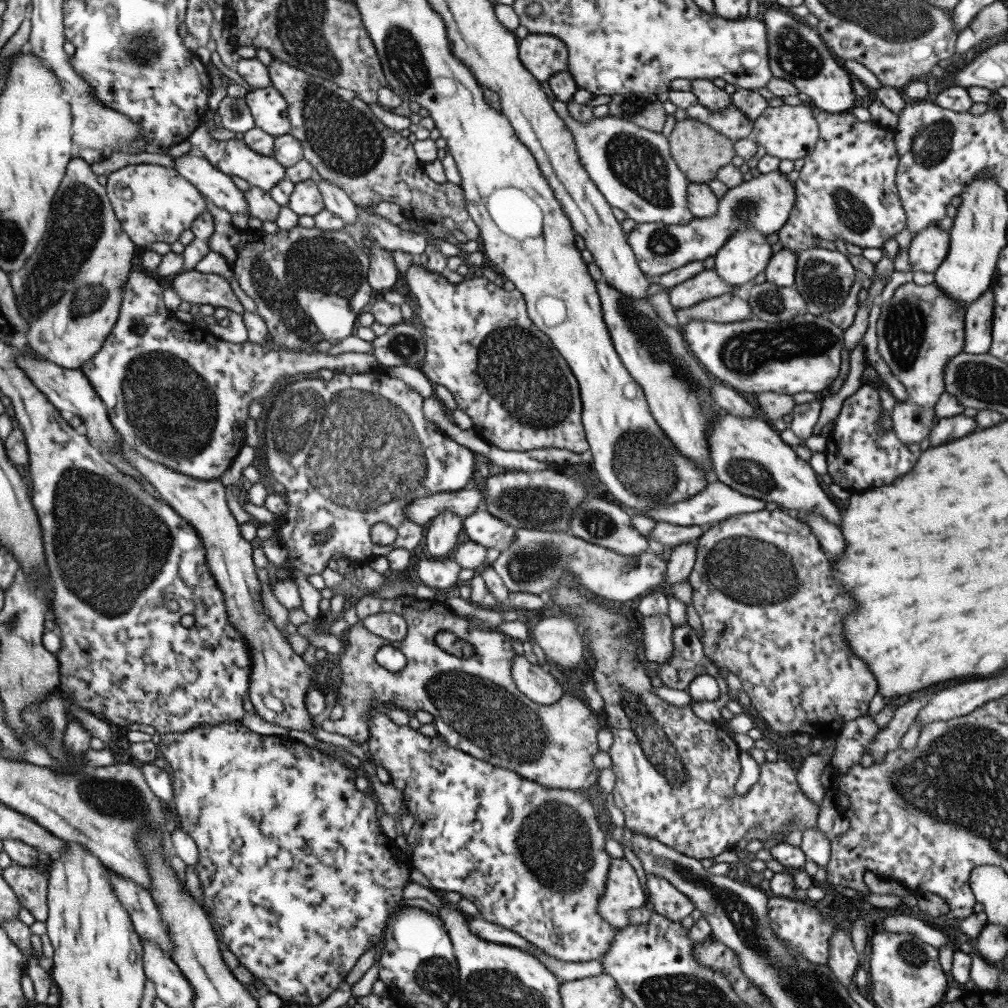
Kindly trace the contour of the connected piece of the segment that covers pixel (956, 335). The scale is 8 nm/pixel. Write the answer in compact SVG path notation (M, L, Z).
M914 281L900 285L889 298L889 303L881 304L880 315L876 324L878 352L882 360L891 368L892 374L898 378L908 392L908 402L932 409L938 398L945 391L944 372L952 357L960 354L965 347L965 308L959 304L934 282L926 286L918 286Z

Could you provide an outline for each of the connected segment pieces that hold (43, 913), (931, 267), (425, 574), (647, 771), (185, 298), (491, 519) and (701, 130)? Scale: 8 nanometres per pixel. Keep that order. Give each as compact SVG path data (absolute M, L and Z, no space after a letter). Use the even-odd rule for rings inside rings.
M39 852L39 862L32 866L20 866L13 863L3 870L4 880L16 893L20 904L29 910L35 920L46 922L48 918L47 884L49 881L47 862L51 858L43 852Z
M928 226L911 240L908 254L911 271L935 272L949 251L949 233L939 226Z
M454 558L444 560L420 560L418 577L424 586L438 589L447 589L456 584L461 568Z
M562 575L558 585L548 593L551 600L562 606L564 616L578 624L578 632L583 637L586 650L592 653L596 660L594 671L590 672L598 694L604 700L602 714L606 719L606 728L612 732L613 743L608 750L611 756L611 769L615 774L613 790L614 804L625 816L628 829L633 834L642 834L654 838L663 845L677 850L684 856L698 859L714 858L730 848L735 849L737 842L746 836L752 827L762 824L766 838L781 836L782 842L790 832L817 826L819 806L816 806L796 782L796 769L788 762L764 761L760 765L758 782L746 794L738 794L736 781L741 773L739 754L741 750L736 745L733 735L717 723L706 722L693 712L692 702L713 702L721 697L722 691L717 680L710 674L700 674L689 684L688 693L691 703L684 707L668 704L656 694L658 688L652 686L652 680L644 667L644 662L638 657L636 644L630 641L629 634L642 636L642 624L636 616L636 626L630 628L630 620L626 620L626 602L614 602L582 589L580 584L570 575ZM792 823L789 828L781 828L783 824Z
M196 270L179 273L171 284L172 290L180 296L181 302L190 304L210 304L227 308L243 316L245 310L229 282L219 274L204 274Z
M483 508L478 509L463 520L464 532L470 541L477 542L487 549L495 547L505 549L515 537L515 530L508 522L496 518Z
M686 118L676 122L668 140L673 160L690 183L708 184L709 181L716 179L718 170L730 164L735 157L734 141L730 141L717 130L695 119Z

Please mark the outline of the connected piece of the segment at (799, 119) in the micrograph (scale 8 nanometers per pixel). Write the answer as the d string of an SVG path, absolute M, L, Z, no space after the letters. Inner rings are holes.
M809 105L800 106L778 106L778 108L766 108L764 113L753 122L751 137L756 144L762 145L766 150L766 155L780 158L780 160L804 159L814 151L818 143L819 127Z

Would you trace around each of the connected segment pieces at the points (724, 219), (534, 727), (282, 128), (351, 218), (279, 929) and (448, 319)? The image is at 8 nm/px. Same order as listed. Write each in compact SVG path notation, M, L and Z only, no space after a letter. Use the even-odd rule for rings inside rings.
M779 170L760 174L740 186L729 188L719 199L716 215L707 218L694 218L684 226L664 225L663 223L637 223L627 235L640 270L647 276L662 276L689 262L704 261L715 256L734 232L750 226L770 236L786 225L795 205L795 188L786 174Z
M360 589L352 591L358 618L365 621L366 617L380 612L394 612L408 622L408 636L396 642L390 642L382 637L372 636L369 630L358 622L344 632L343 647L339 665L342 670L342 681L340 684L340 705L344 707L342 718L334 722L322 722L320 727L329 733L347 736L355 744L364 744L370 736L368 721L373 708L377 704L395 704L398 708L414 714L417 710L425 710L433 716L433 725L437 730L439 738L444 739L446 744L471 754L483 761L512 769L522 778L537 782L547 789L564 789L579 791L589 789L598 780L600 769L593 763L593 754L598 748L596 735L601 726L598 723L598 713L588 708L584 702L580 702L574 696L564 694L562 700L552 705L540 705L529 700L518 690L512 678L511 664L515 658L516 651L512 647L514 639L499 630L490 631L476 621L461 618L442 602L433 600L419 600L408 595L398 598L378 598L372 594L362 594ZM438 632L452 632L459 640L470 642L474 648L474 655L464 658L458 657L436 643ZM384 645L399 648L407 658L407 666L398 672L390 672L380 666L375 659L376 651Z
M272 85L268 88L250 90L245 96L245 102L258 129L275 138L290 132L287 101Z
M316 171L312 173L310 179L317 182L325 209L340 217L347 226L353 226L358 223L359 205L350 200L344 189L324 180Z
M242 721L225 722L216 726L196 725L192 730L188 729L186 732L166 733L161 735L160 743L157 744L157 748L159 749L160 756L163 756L166 759L167 769L169 769L171 773L171 783L173 784L172 804L176 808L177 818L179 820L178 828L182 829L183 832L186 832L198 847L198 862L195 866L195 872L197 873L202 886L204 904L207 910L211 912L216 924L220 927L220 932L222 934L221 942L224 942L230 949L230 952L237 956L240 964L243 964L255 977L268 986L272 994L277 994L281 1000L283 1000L283 1007L287 1005L316 1006L322 1004L322 1002L324 1002L334 990L338 990L348 972L354 968L354 964L358 962L358 958L360 958L364 952L368 952L368 950L373 947L379 948L383 940L383 935L385 934L386 923L389 920L390 913L393 913L393 910L404 905L405 899L402 895L402 890L404 890L404 887L408 882L412 882L410 880L410 865L412 865L412 859L406 855L406 852L401 851L400 848L395 845L394 840L390 840L383 834L382 827L379 823L379 816L377 816L379 810L378 801L373 796L358 790L356 787L356 778L360 771L352 768L343 760L335 759L330 754L323 753L318 747L308 747L303 743L301 744L300 742L293 740L289 736L265 736L252 732L252 730L248 729Z
M413 260L413 263L405 272L406 282L410 292L414 294L417 303L416 312L420 316L422 324L424 324L426 344L424 362L422 362L420 370L430 380L433 386L440 384L446 386L454 396L457 402L457 408L462 409L472 419L473 426L477 430L477 434L483 436L487 441L502 450L526 452L527 450L536 450L539 448L565 448L572 452L577 452L582 456L588 456L589 444L583 429L581 421L581 394L577 378L573 375L566 360L562 358L556 347L552 344L549 336L546 336L528 316L527 306L523 299L523 294L518 290L506 291L502 287L488 281L485 277L477 277L464 280L458 284L447 281L446 273L435 273L420 266L420 263Z

